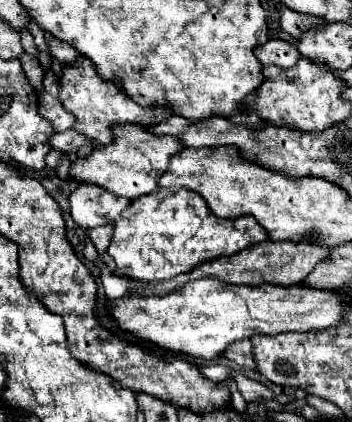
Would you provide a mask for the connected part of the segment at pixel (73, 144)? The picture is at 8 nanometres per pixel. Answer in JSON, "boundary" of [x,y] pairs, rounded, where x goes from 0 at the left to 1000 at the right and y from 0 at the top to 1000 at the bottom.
{"boundary":[[[207,306],[151,320],[151,353],[168,353],[168,358],[179,358],[190,367],[213,363],[230,344],[264,344],[264,334],[253,334],[230,315],[207,315]]]}

